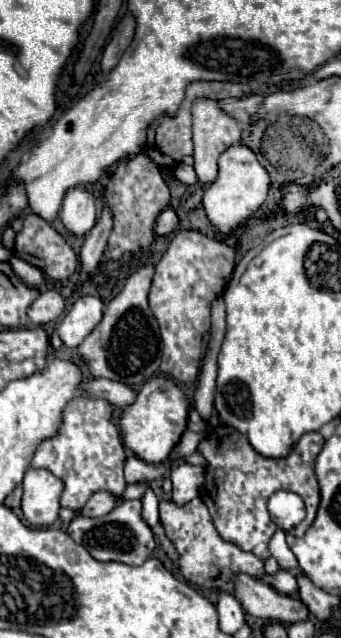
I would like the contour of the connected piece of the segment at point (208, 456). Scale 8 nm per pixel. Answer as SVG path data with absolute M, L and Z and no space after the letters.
M217 425L213 429L213 433L209 433L209 437L205 437L197 445L197 451L207 461L205 485L203 485L201 499L213 517L213 525L215 525L217 533L225 541L237 545L239 549L243 549L247 553L257 555L261 561L265 561L267 557L271 557L267 543L275 533L275 525L267 513L267 499L275 491L285 489L285 491L297 493L305 503L307 517L293 529L293 535L305 535L305 531L315 521L315 513L319 507L321 493L319 493L319 483L317 483L313 465L315 465L315 457L321 453L323 445L325 445L325 439L319 433L307 433L299 439L299 443L295 445L295 449L291 451L289 457L267 459L253 451L253 447L249 445L245 435L241 435L239 431L235 431L227 425Z

